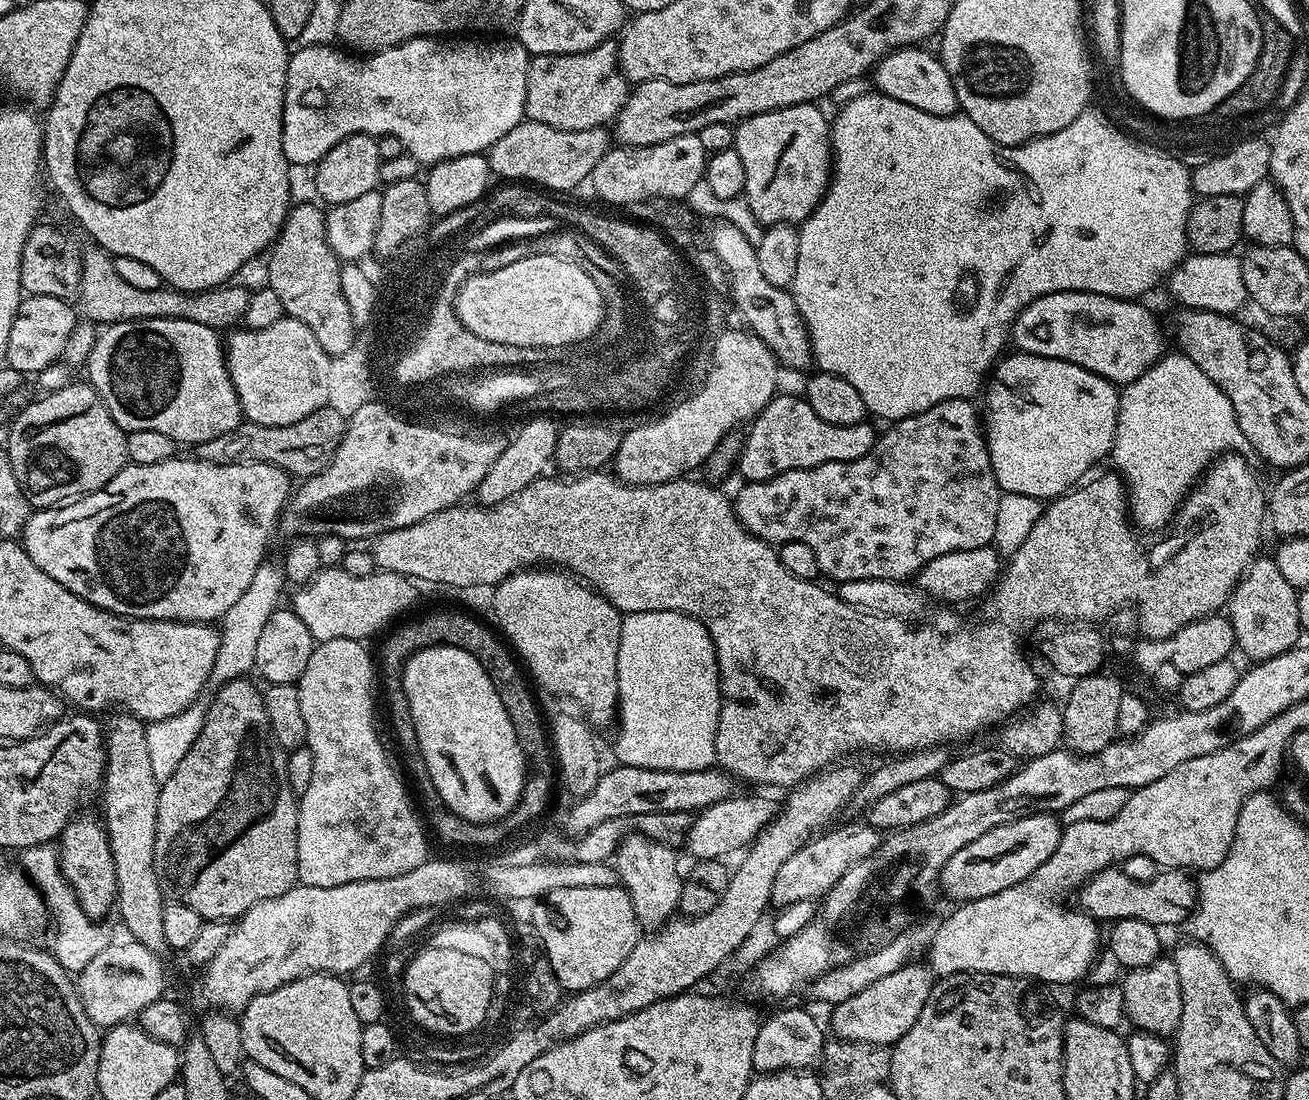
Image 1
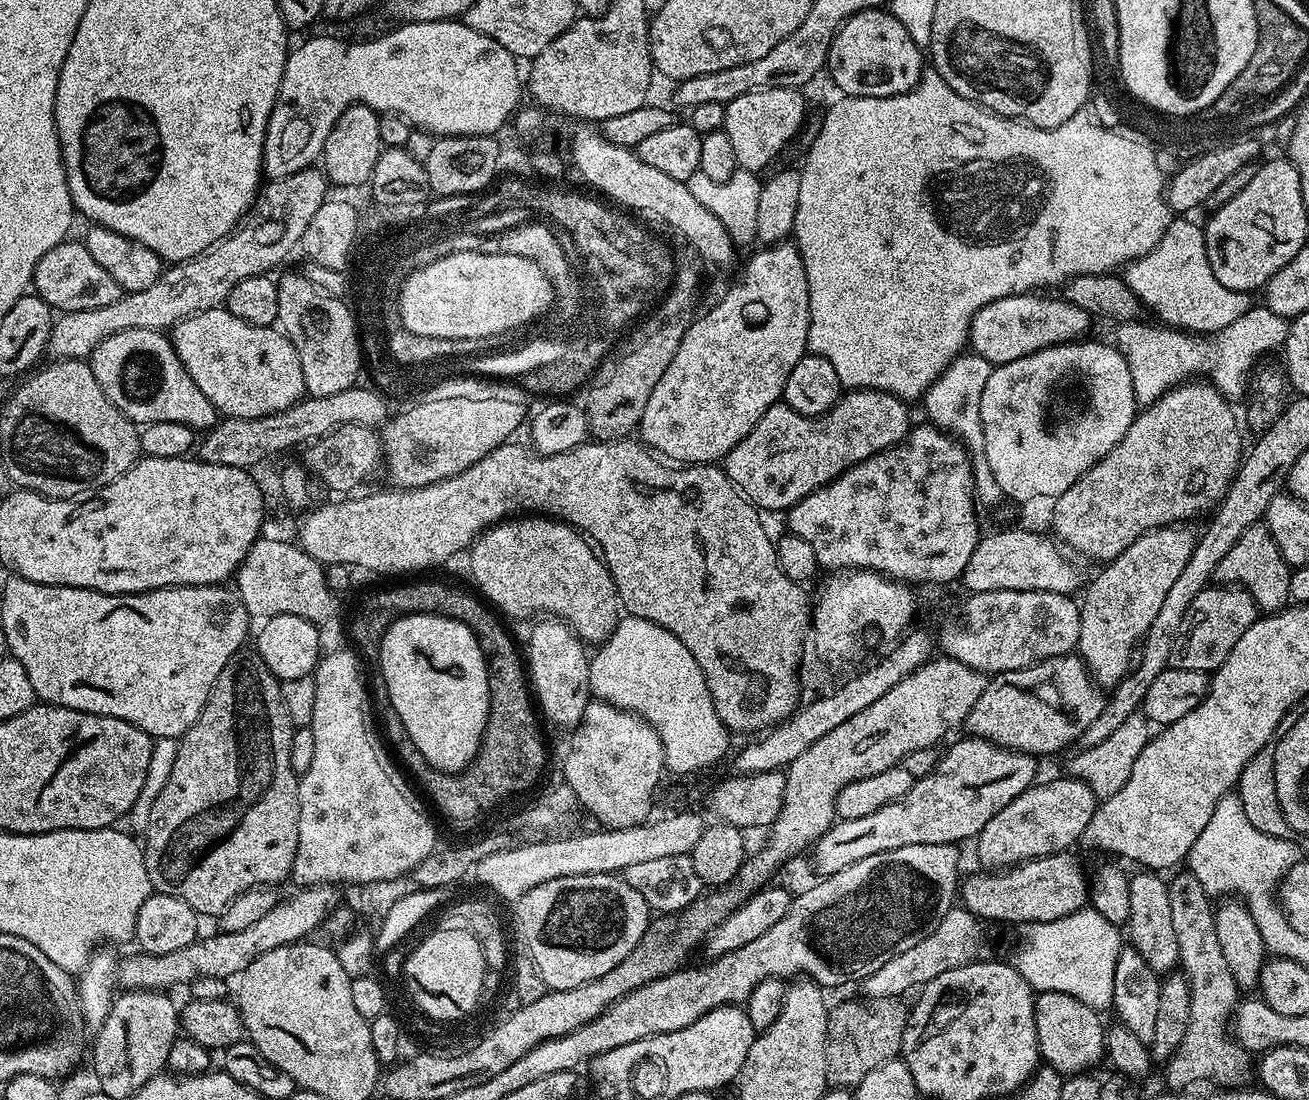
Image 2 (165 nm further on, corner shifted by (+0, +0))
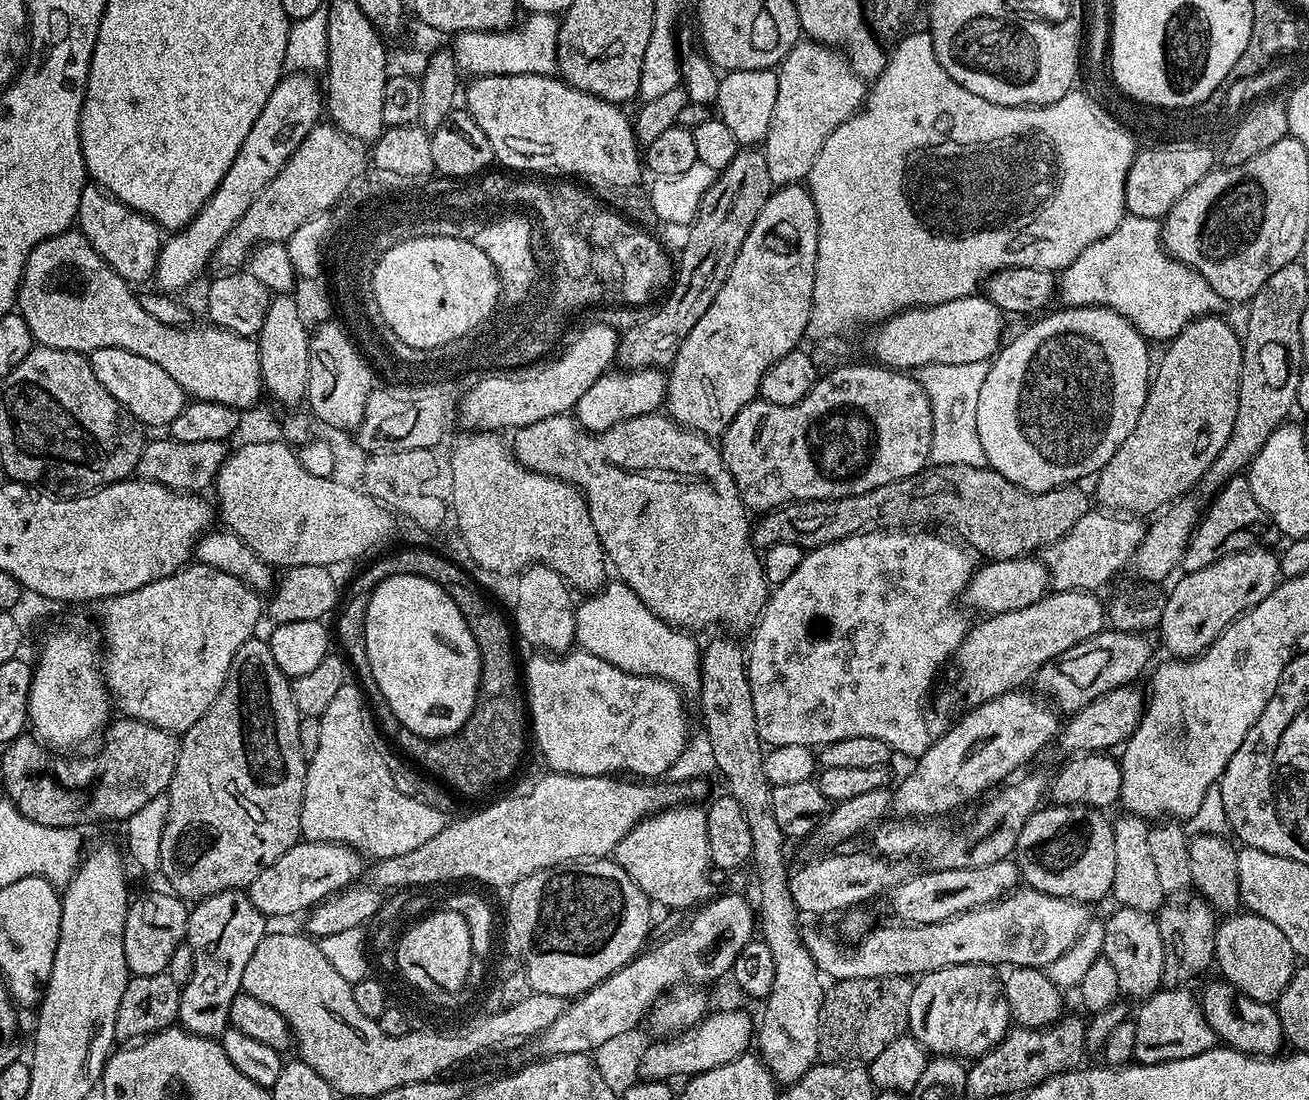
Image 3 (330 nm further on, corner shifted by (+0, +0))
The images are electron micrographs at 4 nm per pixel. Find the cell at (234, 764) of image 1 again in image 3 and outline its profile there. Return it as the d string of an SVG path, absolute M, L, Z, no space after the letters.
M253 638L241 646L238 650L238 654L234 654L234 662L230 666L230 670L226 674L226 682L222 686L222 690L218 694L218 698L214 698L214 702L210 702L210 710L206 710L206 714L202 714L202 718L198 718L198 722L194 722L194 726L190 726L190 730L186 730L182 733L182 739L180 740L180 753L176 759L176 765L174 766L174 778L170 782L166 795L169 798L169 812L165 816L165 826L162 830L161 840L161 862L159 868L159 875L164 875L164 880L169 889L175 895L183 898L188 902L199 902L205 900L207 896L213 896L219 892L230 892L233 890L247 889L248 885L254 882L254 878L258 878L258 874L262 874L262 870L266 870L266 866L274 866L274 862L278 862L278 858L282 858L282 854L286 854L286 850L290 850L295 844L301 843L302 837L300 834L300 815L302 814L302 798L304 797L304 783L306 782L306 774L308 773L308 765L306 763L306 757L302 746L298 742L298 730L300 729L300 711L294 706L294 698L292 697L292 685L289 677L285 676L282 670L278 670L278 662L274 662L274 654L270 654L270 646L267 639Z

